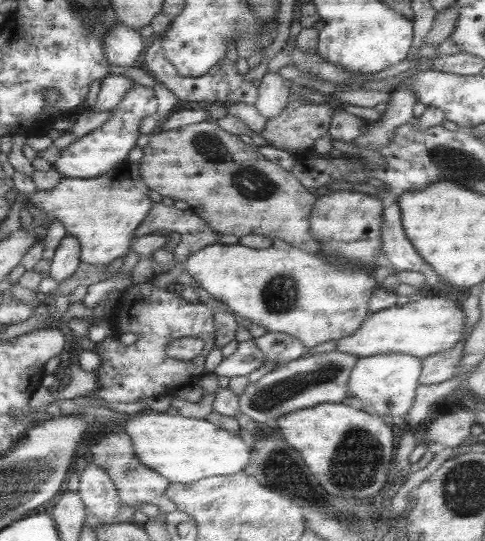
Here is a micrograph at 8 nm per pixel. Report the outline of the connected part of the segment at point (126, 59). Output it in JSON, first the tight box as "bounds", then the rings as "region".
{"bounds":[105,26,144,66],"region":[[[117,26],[105,36],[109,62],[116,66],[138,66],[144,52],[144,37],[139,31]]]}

